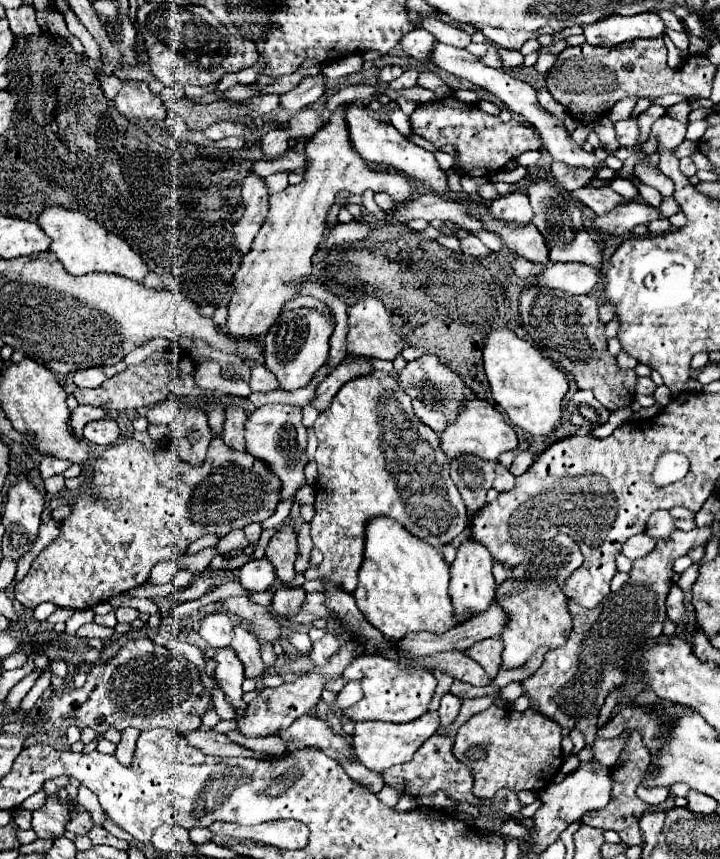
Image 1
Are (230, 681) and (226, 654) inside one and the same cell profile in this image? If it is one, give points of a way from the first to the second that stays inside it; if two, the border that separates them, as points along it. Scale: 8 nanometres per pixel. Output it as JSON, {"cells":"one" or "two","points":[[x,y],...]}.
{"cells":"one","points":[[226,670]]}

